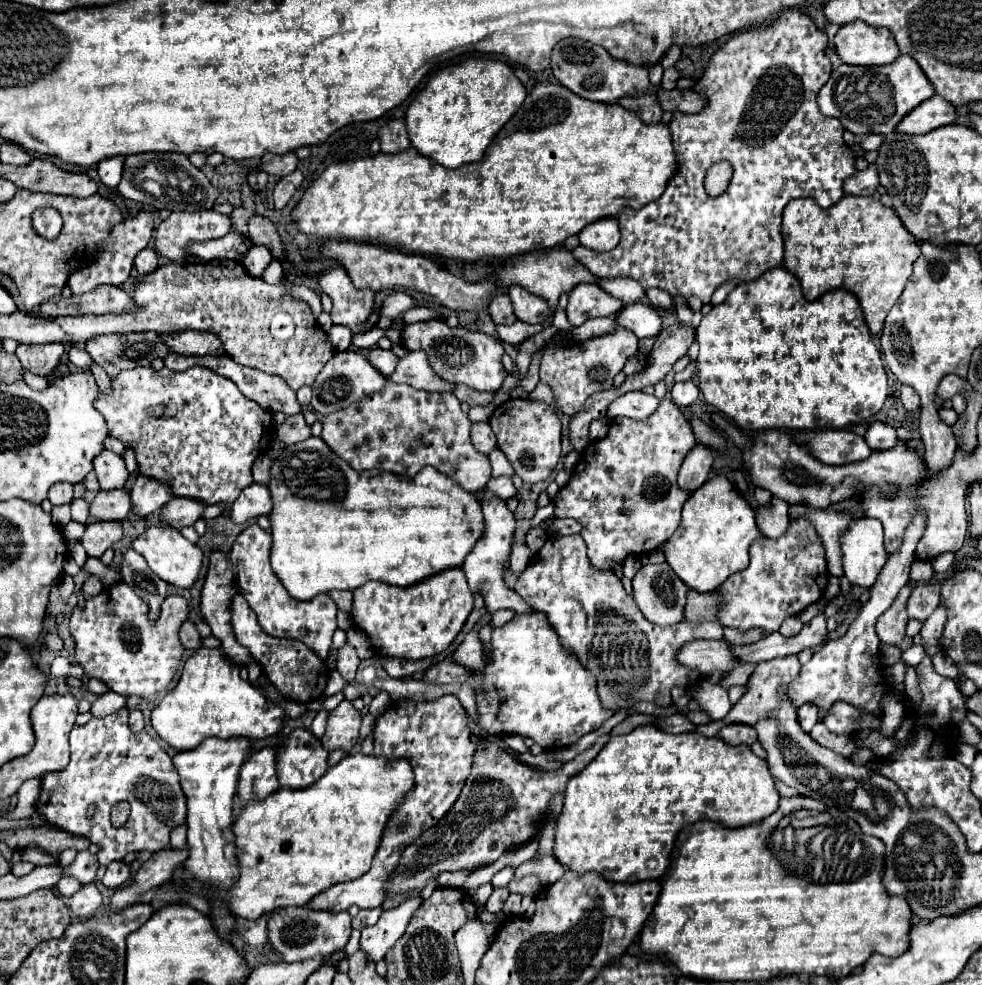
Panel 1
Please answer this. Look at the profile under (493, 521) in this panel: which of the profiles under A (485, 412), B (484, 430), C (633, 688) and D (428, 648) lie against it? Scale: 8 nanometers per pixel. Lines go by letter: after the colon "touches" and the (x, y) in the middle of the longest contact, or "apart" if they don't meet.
A: apart
B: apart
C: touches (523, 599)
D: touches (467, 581)

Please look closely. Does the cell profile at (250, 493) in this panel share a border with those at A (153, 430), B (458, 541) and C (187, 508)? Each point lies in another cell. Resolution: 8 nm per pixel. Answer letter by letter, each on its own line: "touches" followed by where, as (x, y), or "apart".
A: touches (238, 495)
B: touches (271, 499)
C: apart

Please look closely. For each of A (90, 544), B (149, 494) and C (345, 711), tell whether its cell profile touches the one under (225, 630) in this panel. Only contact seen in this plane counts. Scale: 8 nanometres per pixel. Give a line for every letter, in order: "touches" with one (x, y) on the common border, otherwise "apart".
A: apart
B: apart
C: apart

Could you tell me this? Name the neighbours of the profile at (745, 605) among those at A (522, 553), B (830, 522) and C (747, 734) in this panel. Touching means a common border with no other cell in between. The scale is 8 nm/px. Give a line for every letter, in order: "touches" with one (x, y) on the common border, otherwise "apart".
A: apart
B: touches (819, 538)
C: apart

